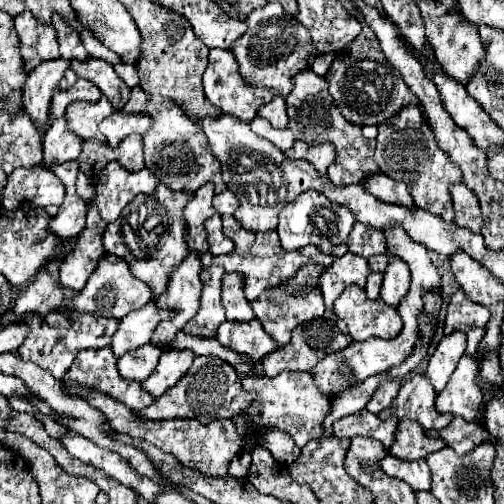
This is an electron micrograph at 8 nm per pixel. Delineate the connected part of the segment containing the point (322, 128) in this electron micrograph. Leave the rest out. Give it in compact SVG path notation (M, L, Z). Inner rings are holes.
M303 70L293 76L293 90L285 98L287 102L287 116L289 124L287 128L293 132L295 140L303 140L309 146L331 142L337 150L335 162L329 166L329 178L337 186L347 184L361 184L361 178L365 172L377 172L377 162L373 158L375 152L375 140L369 140L361 134L359 126L349 124L339 108L333 104L333 98L327 92L327 80L317 76L313 70Z

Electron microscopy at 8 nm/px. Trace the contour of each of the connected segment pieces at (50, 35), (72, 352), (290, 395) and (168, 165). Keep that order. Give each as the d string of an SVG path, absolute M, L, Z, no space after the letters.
M25 8L15 20L15 32L19 34L19 50L23 56L23 70L31 72L35 66L59 56L57 34L53 26L41 24Z
M67 312L67 314L73 320L73 326L69 330L49 328L41 316L27 316L25 324L27 324L29 332L27 332L27 338L23 340L23 344L17 348L17 354L23 362L33 362L33 364L45 368L57 380L61 380L63 374L71 368L75 356L81 350L109 346L109 340L111 340L113 332L117 330L117 320L99 318L99 316L77 316L77 312Z
M285 370L275 378L243 376L241 386L247 392L255 392L253 404L247 410L233 416L237 424L237 434L241 438L241 448L245 452L253 452L259 446L259 436L271 428L291 434L291 438L299 448L303 448L313 438L321 438L321 420L325 420L325 412L329 412L329 400L321 396L309 372Z
M141 86L131 90L129 102L121 108L125 114L145 114L151 118L151 128L143 134L145 168L173 192L195 192L207 182L215 184L215 194L221 194L227 186L221 180L221 164L209 148L209 140L201 128L197 128L185 112L163 96L149 96Z

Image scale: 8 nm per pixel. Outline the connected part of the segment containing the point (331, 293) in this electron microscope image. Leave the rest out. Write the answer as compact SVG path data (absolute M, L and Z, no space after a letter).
M351 252L343 254L341 258L335 258L335 262L319 278L323 298L325 298L325 308L329 312L333 310L333 302L343 292L345 286L357 284L363 288L367 274L369 274L369 268L367 268L365 258L351 254Z

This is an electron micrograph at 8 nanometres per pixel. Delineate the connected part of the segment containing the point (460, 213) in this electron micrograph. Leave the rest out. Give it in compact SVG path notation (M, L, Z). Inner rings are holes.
M453 184L449 190L455 204L455 224L479 234L483 226L483 218L475 192L465 188L465 184Z

